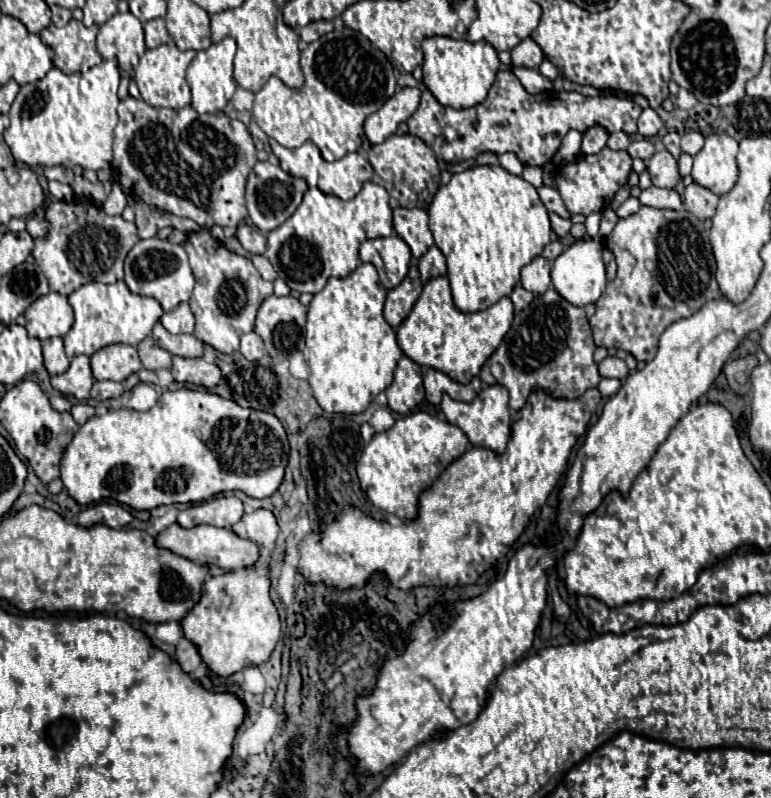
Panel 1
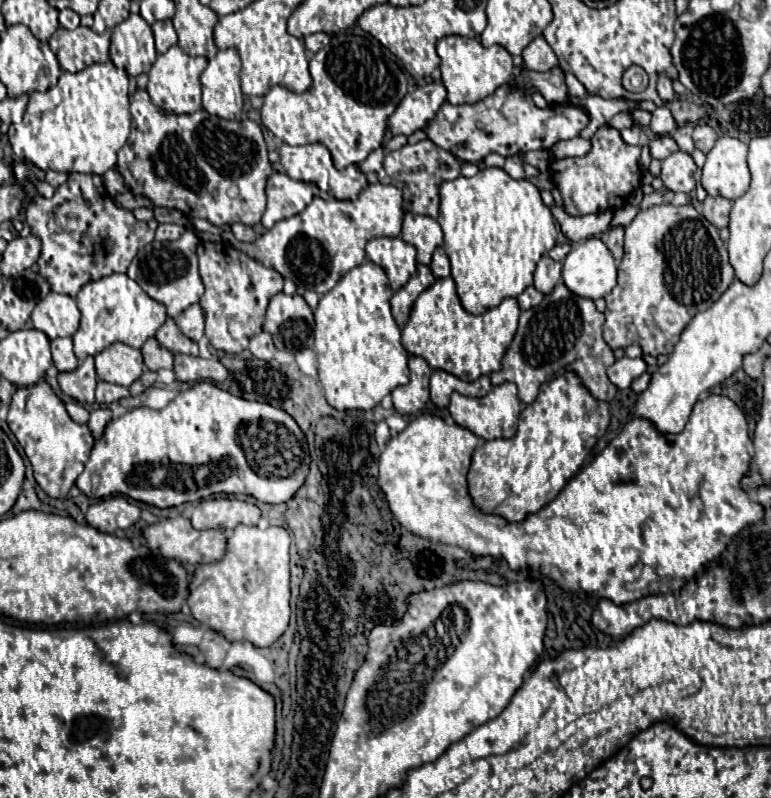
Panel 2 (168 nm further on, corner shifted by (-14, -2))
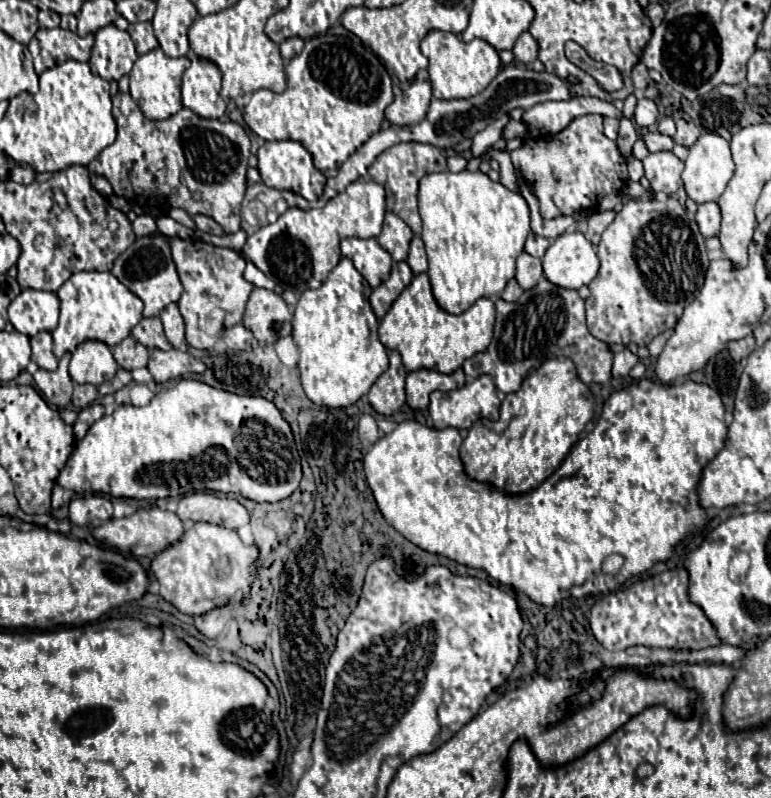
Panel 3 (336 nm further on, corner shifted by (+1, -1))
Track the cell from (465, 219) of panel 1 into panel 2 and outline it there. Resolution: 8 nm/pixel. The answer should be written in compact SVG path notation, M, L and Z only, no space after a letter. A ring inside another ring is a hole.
M484 168L484 170L480 170L472 178L458 176L458 178L450 180L450 182L442 182L438 194L440 194L440 216L438 216L438 224L442 226L442 232L444 232L444 250L446 250L448 258L450 258L452 280L456 282L456 292L458 292L458 298L460 298L464 310L470 312L470 314L480 314L480 312L486 312L488 308L494 308L496 304L500 304L500 300L504 300L508 296L516 298L520 292L524 292L524 288L528 284L532 284L532 274L534 274L536 262L556 244L556 236L558 236L556 222L554 222L554 218L550 214L550 208L542 202L538 188L534 184L530 184L528 180L514 180L514 178L510 178L502 168Z

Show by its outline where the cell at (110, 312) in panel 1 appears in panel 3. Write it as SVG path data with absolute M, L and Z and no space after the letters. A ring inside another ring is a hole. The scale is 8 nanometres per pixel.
M73 273L69 281L57 291L61 301L61 317L53 335L53 353L61 359L63 353L73 353L77 345L89 339L97 339L115 347L125 337L131 335L131 329L143 319L143 303L133 295L123 283L117 281L111 273Z

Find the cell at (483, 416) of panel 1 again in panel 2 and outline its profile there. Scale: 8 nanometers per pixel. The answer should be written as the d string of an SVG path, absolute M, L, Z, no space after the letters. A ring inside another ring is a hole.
M512 382L498 384L482 398L468 398L468 396L454 392L450 398L448 410L456 424L460 424L462 428L468 428L470 432L474 432L476 436L484 440L512 438L516 434L516 424L518 424L518 414L520 414L520 400L516 394L516 384Z

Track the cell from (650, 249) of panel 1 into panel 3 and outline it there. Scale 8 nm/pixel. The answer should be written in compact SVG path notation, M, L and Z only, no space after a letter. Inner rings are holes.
M673 197L667 201L629 199L615 215L615 221L603 231L601 243L597 245L597 257L601 261L601 269L589 283L591 297L585 299L587 329L599 341L621 343L625 347L647 347L657 335L673 329L683 309L693 303L697 291L701 291L705 271L709 269L705 237L697 223L689 219L687 209Z

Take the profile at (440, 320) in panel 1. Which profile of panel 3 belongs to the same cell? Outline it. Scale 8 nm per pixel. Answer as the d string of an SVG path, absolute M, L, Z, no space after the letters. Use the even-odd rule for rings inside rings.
M419 273L415 275L413 283L405 287L405 291L395 299L385 319L381 319L379 339L387 349L401 353L407 371L433 369L451 375L457 369L461 369L469 357L483 353L489 347L493 339L493 323L493 299L483 297L475 301L465 313L451 315L437 305L427 273Z

